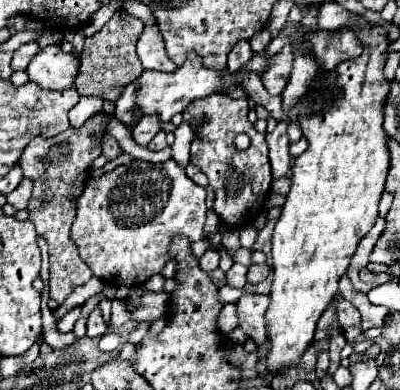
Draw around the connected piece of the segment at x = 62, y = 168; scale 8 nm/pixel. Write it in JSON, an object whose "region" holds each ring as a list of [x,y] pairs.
{"region":[[[104,112],[94,114],[84,126],[68,128],[52,138],[32,138],[32,142],[24,148],[20,156],[20,166],[24,170],[24,178],[34,180],[34,192],[28,204],[30,220],[36,226],[36,232],[46,238],[48,254],[50,254],[50,298],[58,304],[80,284],[92,278],[92,270],[88,270],[86,262],[82,262],[76,244],[70,238],[70,228],[76,214],[76,200],[82,194],[86,180],[90,176],[90,168],[94,158],[100,156],[100,140],[104,134],[104,124],[108,116]]]}

